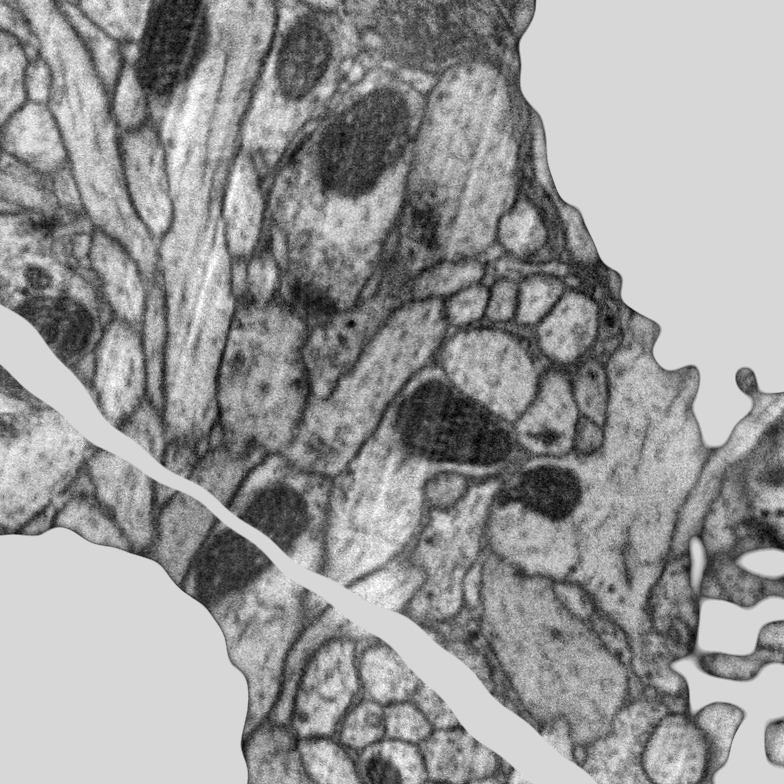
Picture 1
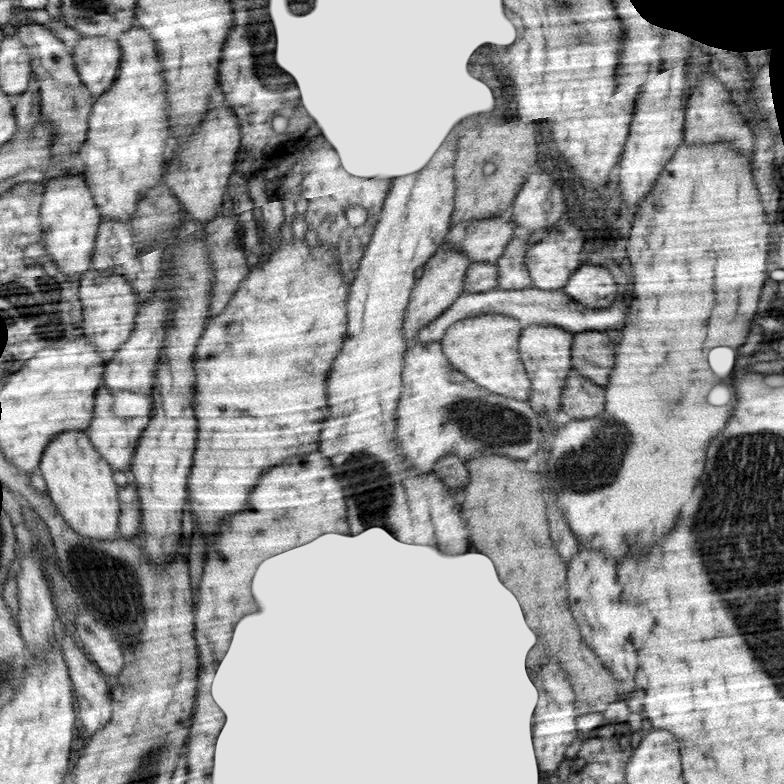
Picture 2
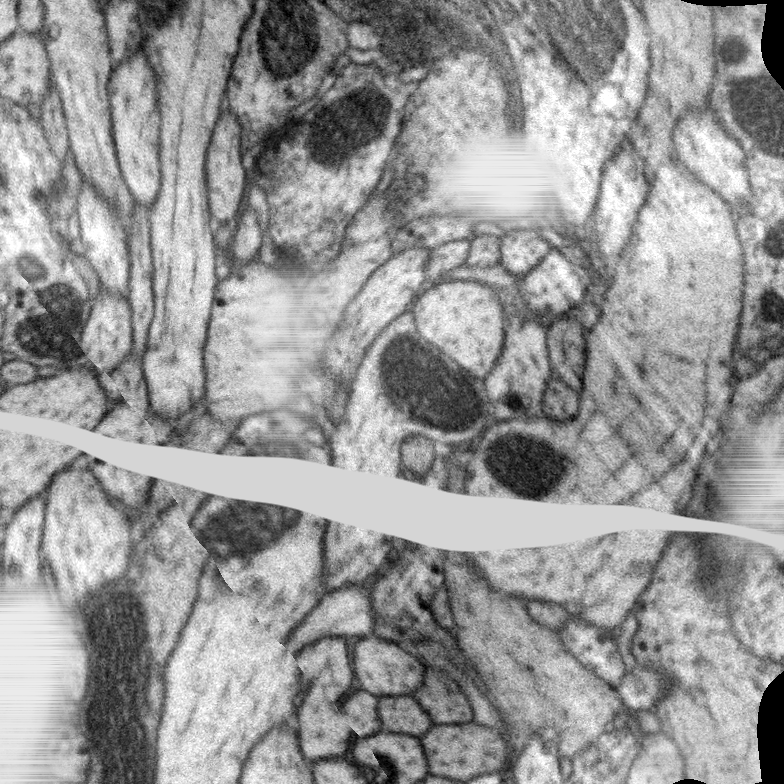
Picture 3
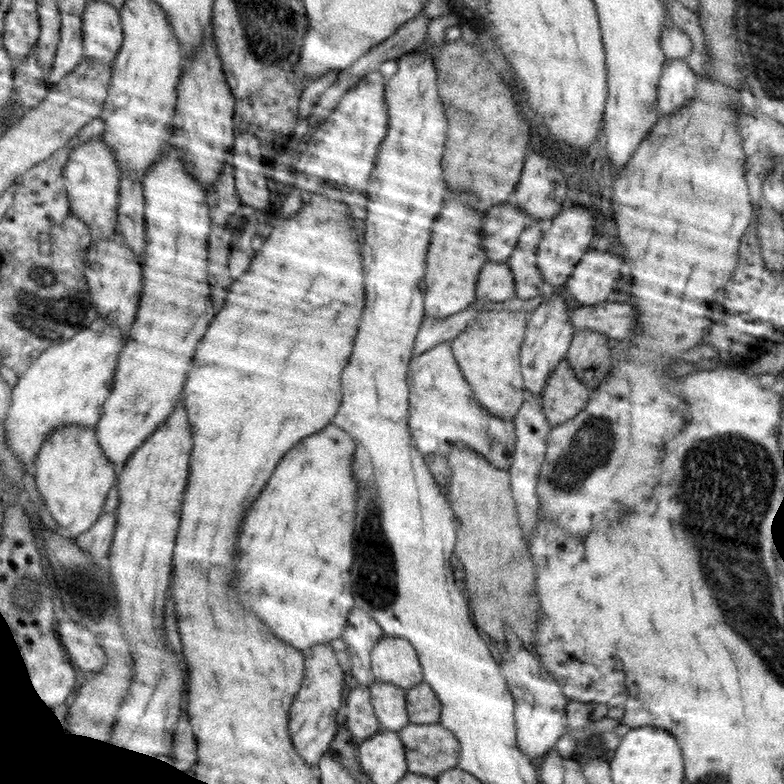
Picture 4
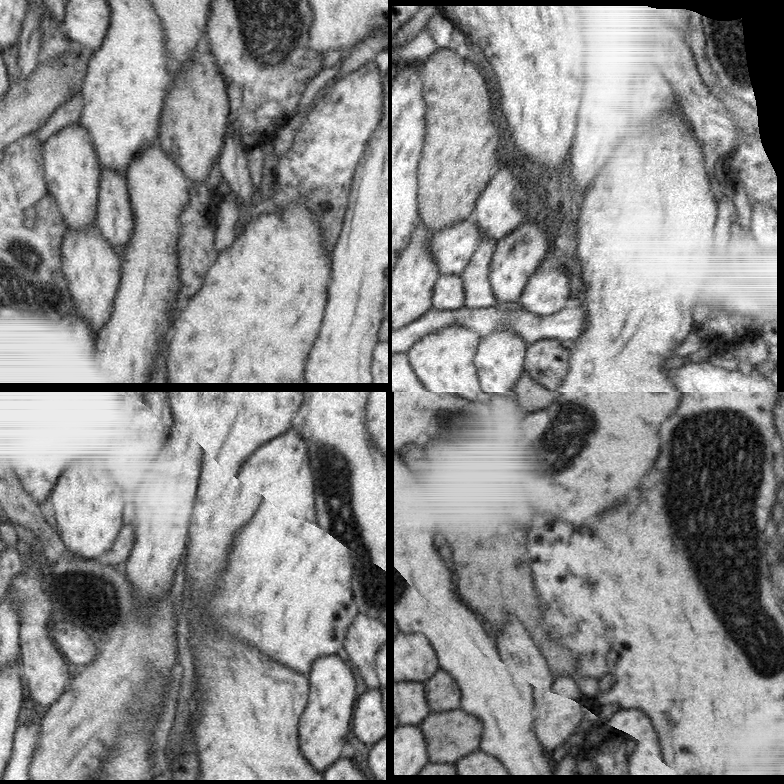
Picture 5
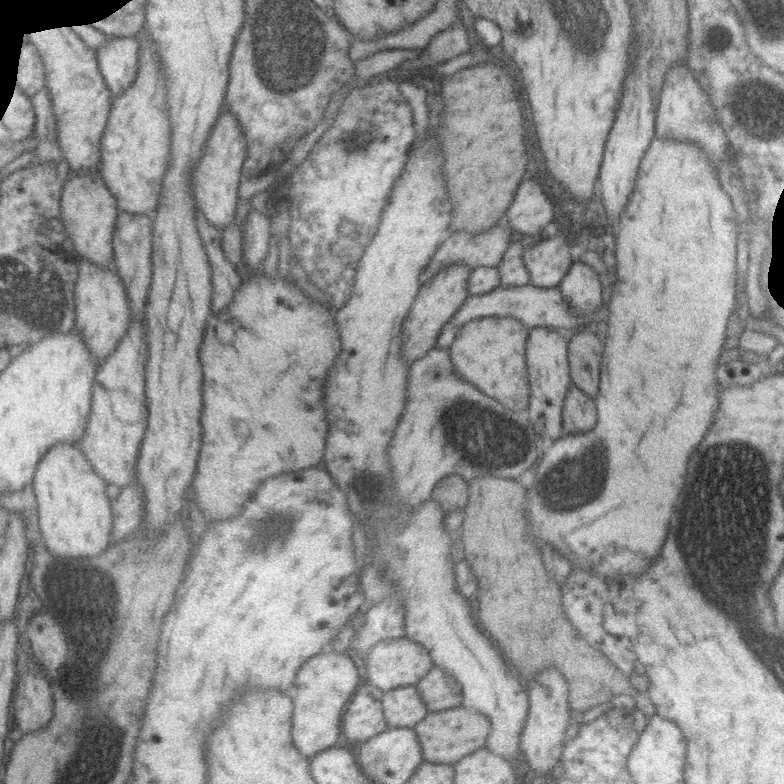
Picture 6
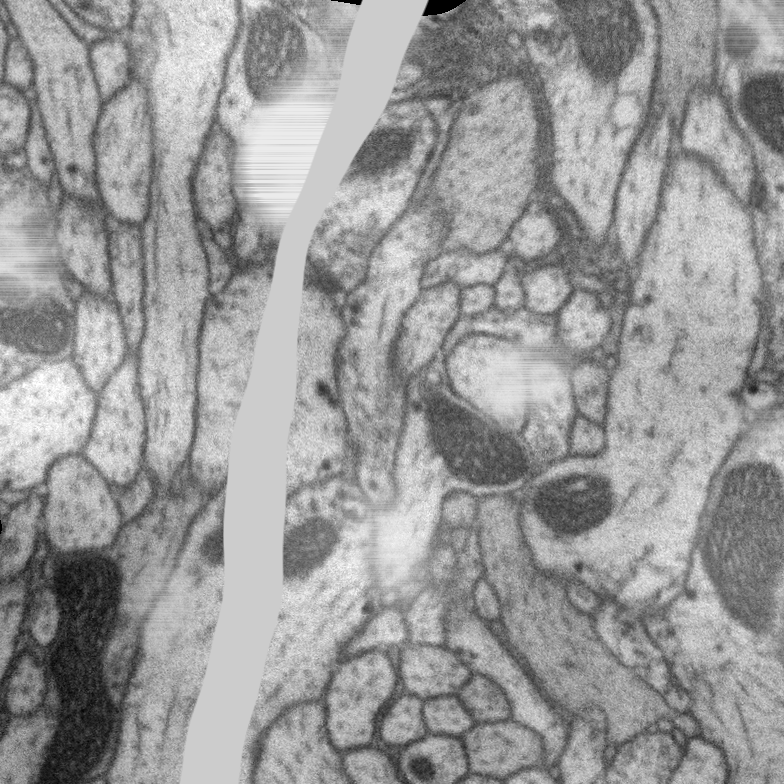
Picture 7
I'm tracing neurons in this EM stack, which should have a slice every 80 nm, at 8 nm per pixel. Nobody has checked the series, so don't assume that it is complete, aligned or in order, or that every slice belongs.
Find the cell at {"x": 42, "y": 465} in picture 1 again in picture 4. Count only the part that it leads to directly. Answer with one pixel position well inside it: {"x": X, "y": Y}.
{"x": 66, "y": 385}

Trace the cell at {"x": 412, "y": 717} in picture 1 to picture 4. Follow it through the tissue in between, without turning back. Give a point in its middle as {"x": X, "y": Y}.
{"x": 389, "y": 704}

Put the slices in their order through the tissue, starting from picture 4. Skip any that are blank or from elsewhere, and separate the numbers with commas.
4, 5, 2, 6, 7, 3, 1

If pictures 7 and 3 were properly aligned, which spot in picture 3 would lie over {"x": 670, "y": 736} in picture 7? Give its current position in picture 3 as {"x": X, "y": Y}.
{"x": 623, "y": 734}

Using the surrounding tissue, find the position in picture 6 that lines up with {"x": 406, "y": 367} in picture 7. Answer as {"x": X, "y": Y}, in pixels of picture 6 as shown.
{"x": 401, "y": 368}

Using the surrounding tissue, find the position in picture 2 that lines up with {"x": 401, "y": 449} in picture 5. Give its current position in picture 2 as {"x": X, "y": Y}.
{"x": 435, "y": 455}

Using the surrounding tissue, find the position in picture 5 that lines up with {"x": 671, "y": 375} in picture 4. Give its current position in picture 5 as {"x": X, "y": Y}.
{"x": 642, "y": 370}

